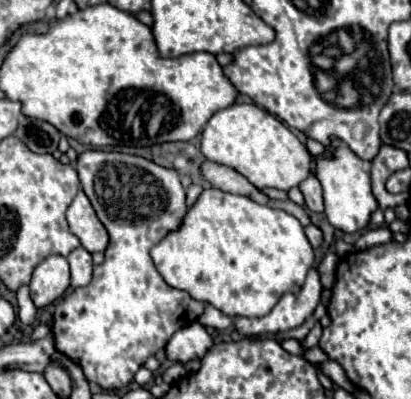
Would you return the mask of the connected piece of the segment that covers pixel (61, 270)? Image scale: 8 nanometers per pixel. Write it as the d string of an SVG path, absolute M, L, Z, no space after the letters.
M63 256L45 258L33 272L29 292L33 304L43 310L63 298L69 288L69 264Z

